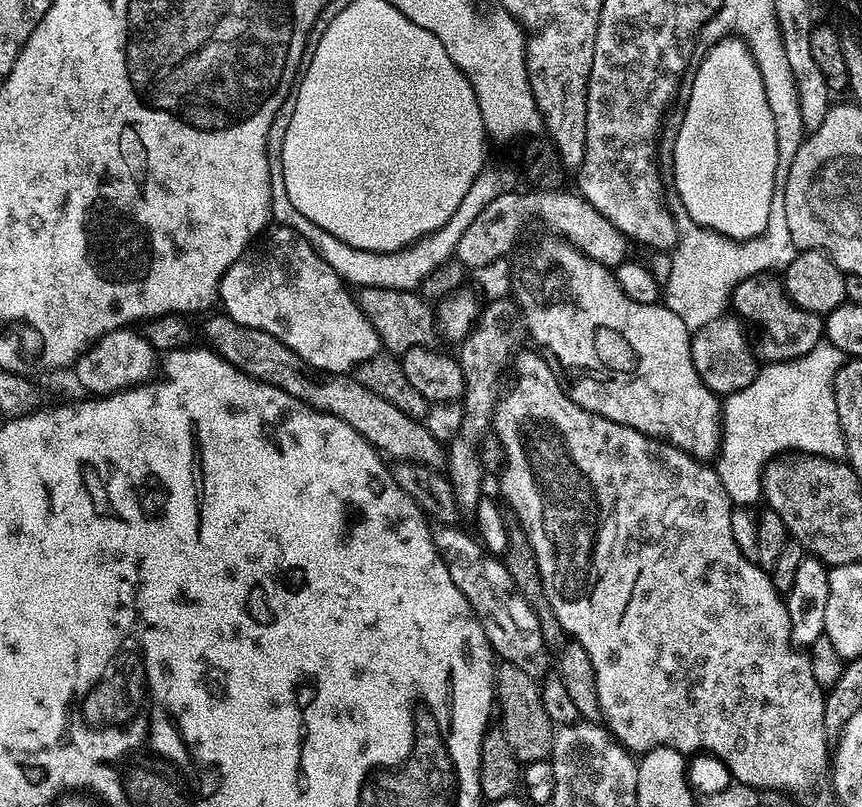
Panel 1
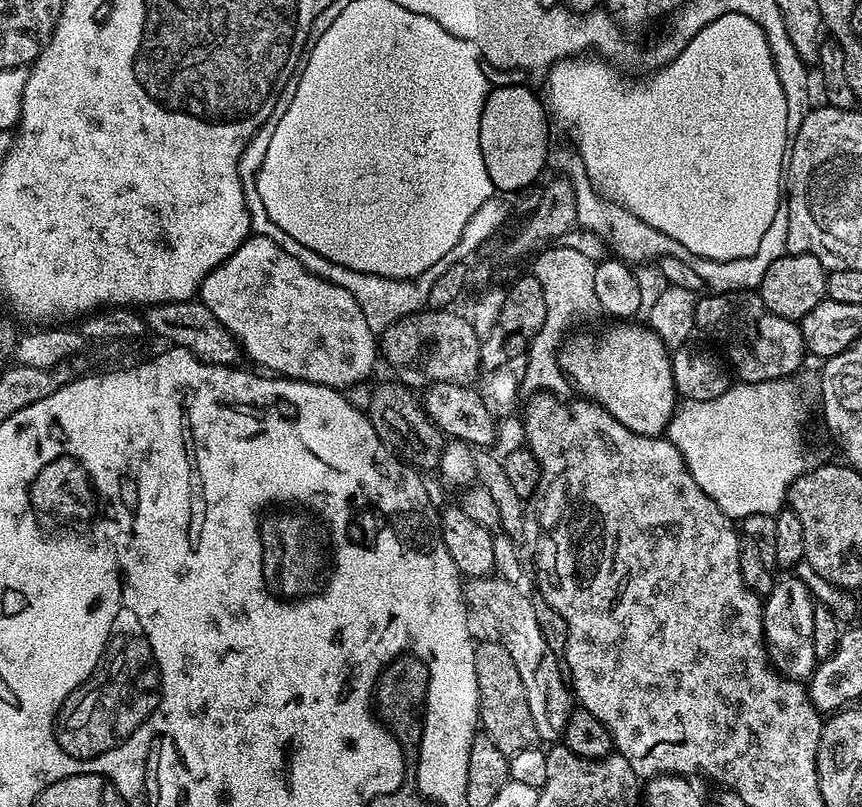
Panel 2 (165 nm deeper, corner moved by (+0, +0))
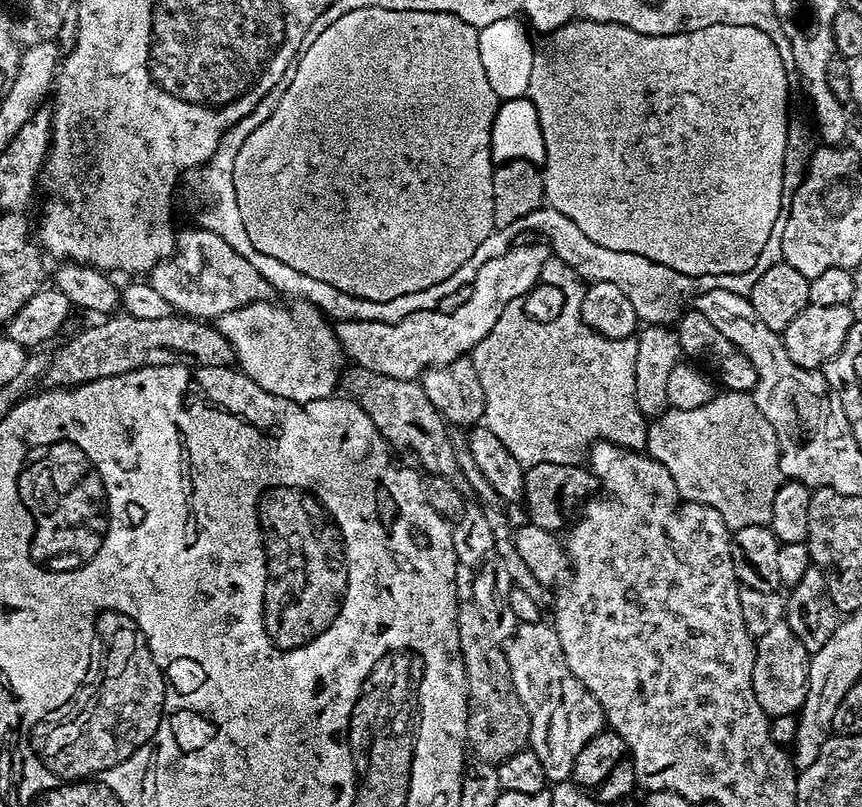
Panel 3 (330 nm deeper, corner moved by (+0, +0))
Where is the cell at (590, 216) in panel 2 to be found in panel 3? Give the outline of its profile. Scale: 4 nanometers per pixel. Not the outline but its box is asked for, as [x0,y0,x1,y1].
[568,236,758,324]

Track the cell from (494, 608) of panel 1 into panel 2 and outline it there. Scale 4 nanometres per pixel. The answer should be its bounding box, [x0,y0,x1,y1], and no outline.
[462,574,574,741]

